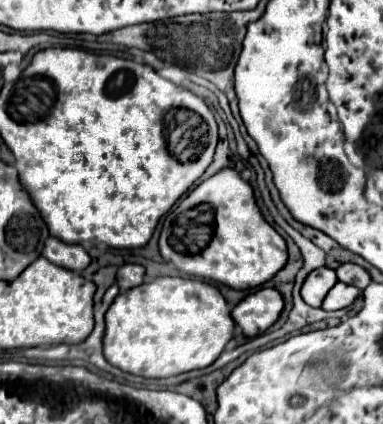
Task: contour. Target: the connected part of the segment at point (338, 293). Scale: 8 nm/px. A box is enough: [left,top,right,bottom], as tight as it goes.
[322,282,362,310]

